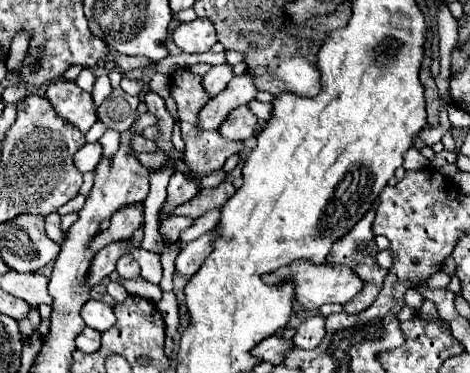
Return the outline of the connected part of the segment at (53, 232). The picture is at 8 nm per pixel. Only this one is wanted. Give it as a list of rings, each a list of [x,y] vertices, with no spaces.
[[[51,213],[51,215],[45,217],[45,233],[47,233],[47,237],[53,239],[55,243],[61,243],[61,241],[65,239],[65,233],[61,231],[59,223],[61,223],[59,213]]]

